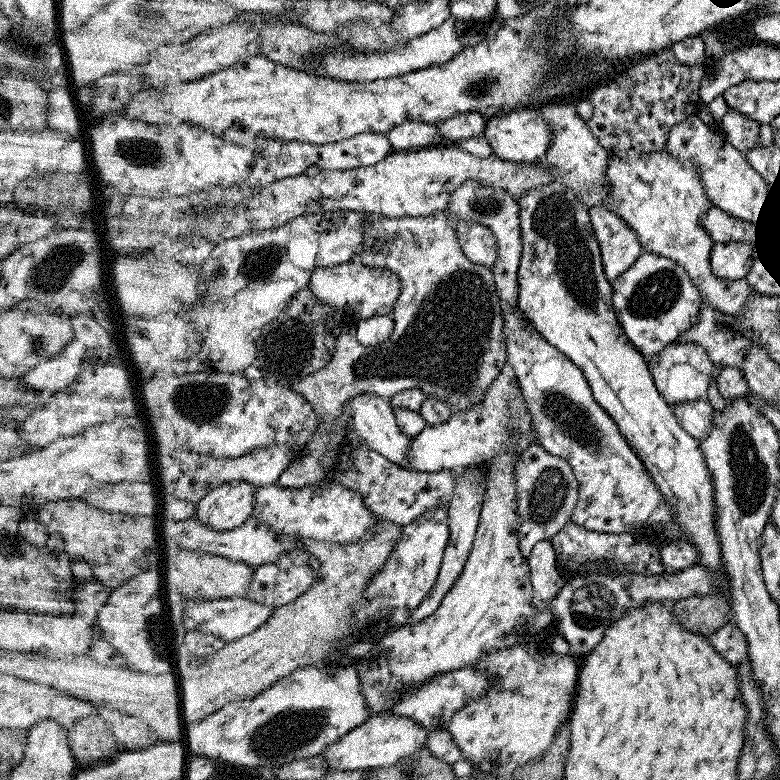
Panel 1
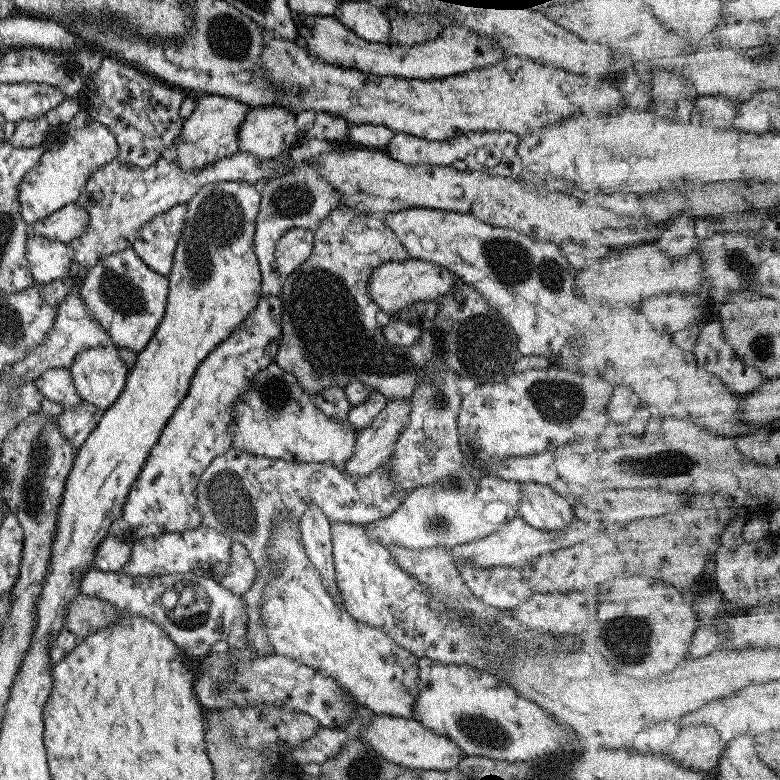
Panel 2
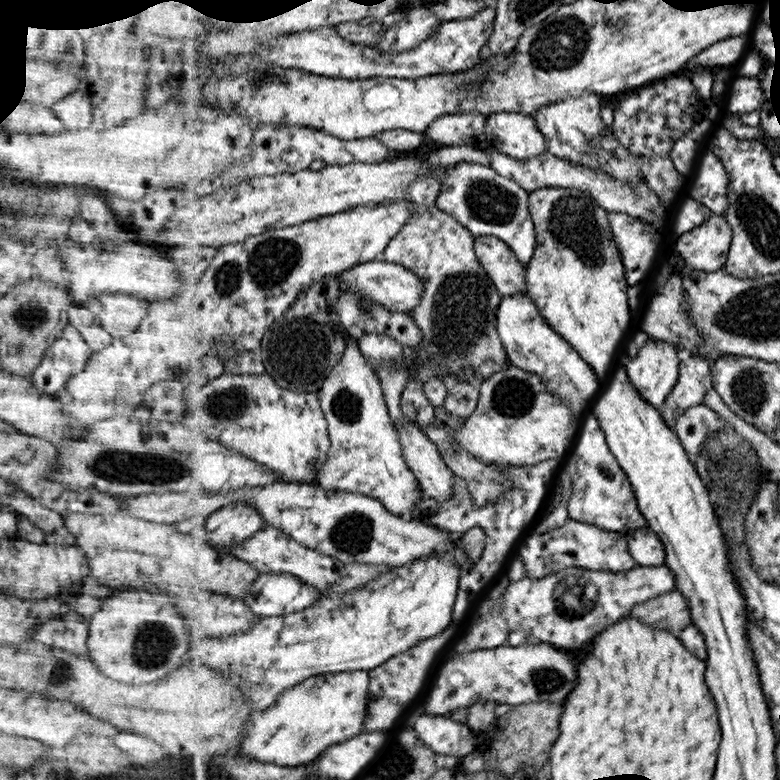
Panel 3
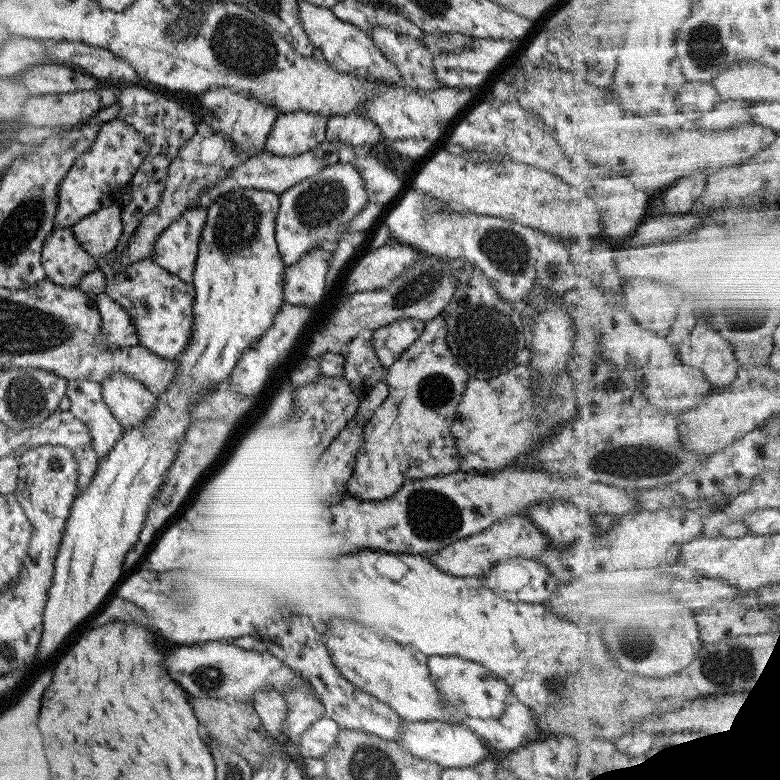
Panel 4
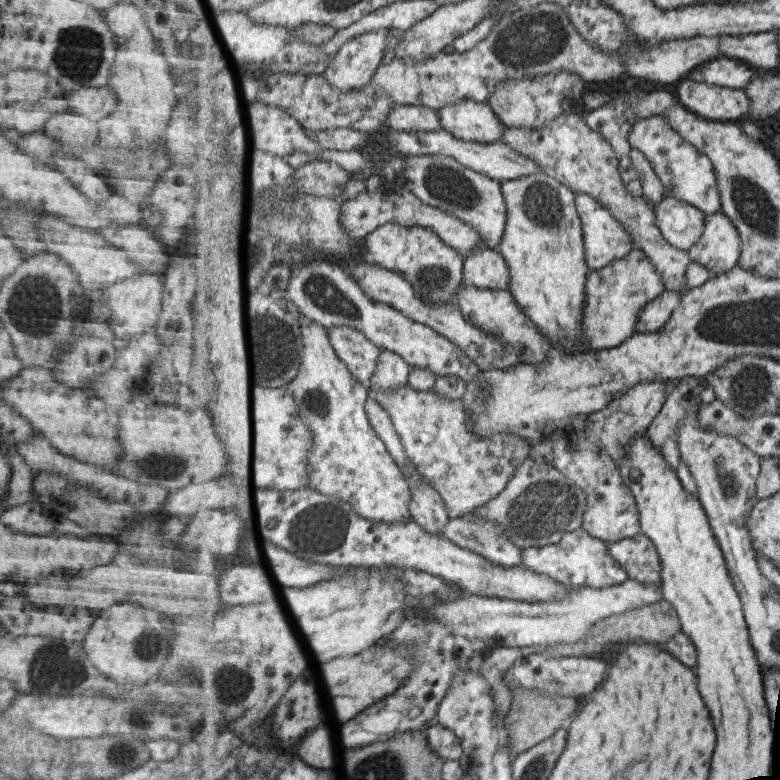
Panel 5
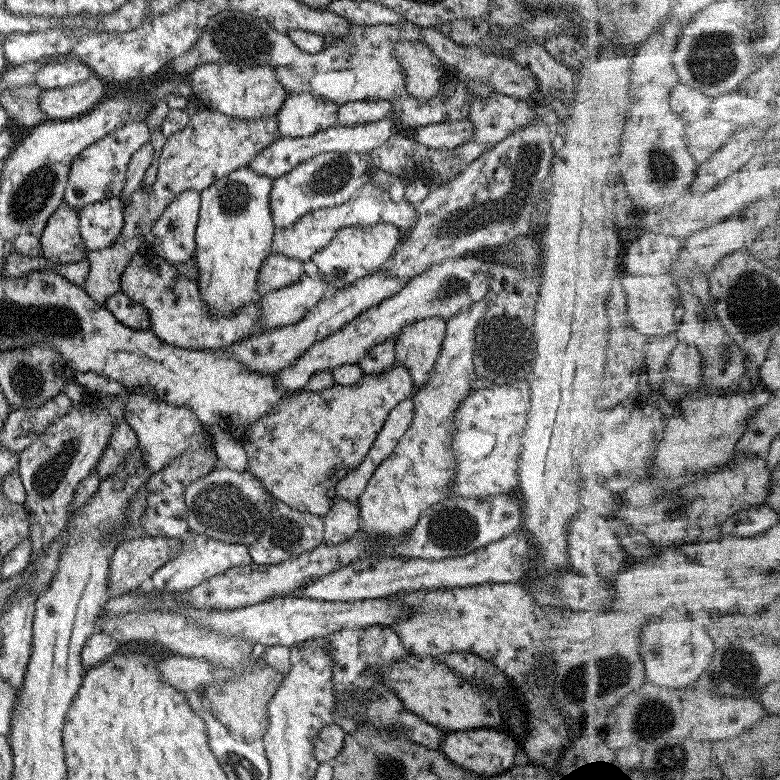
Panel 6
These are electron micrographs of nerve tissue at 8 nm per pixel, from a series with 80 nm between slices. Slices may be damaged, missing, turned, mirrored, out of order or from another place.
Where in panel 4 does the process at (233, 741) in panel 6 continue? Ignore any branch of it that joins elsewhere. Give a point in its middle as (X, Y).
(234, 774)

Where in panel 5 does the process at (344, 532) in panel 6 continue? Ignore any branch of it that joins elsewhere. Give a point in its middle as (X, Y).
(427, 508)

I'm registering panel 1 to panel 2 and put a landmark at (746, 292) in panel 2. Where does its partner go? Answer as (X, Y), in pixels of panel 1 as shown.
(56, 289)

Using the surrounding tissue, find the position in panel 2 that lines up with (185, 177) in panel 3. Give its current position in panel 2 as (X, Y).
(597, 175)

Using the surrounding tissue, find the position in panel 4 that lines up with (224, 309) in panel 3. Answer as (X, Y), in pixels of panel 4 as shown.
(552, 300)

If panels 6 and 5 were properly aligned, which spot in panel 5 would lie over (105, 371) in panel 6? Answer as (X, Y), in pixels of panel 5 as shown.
(668, 372)

